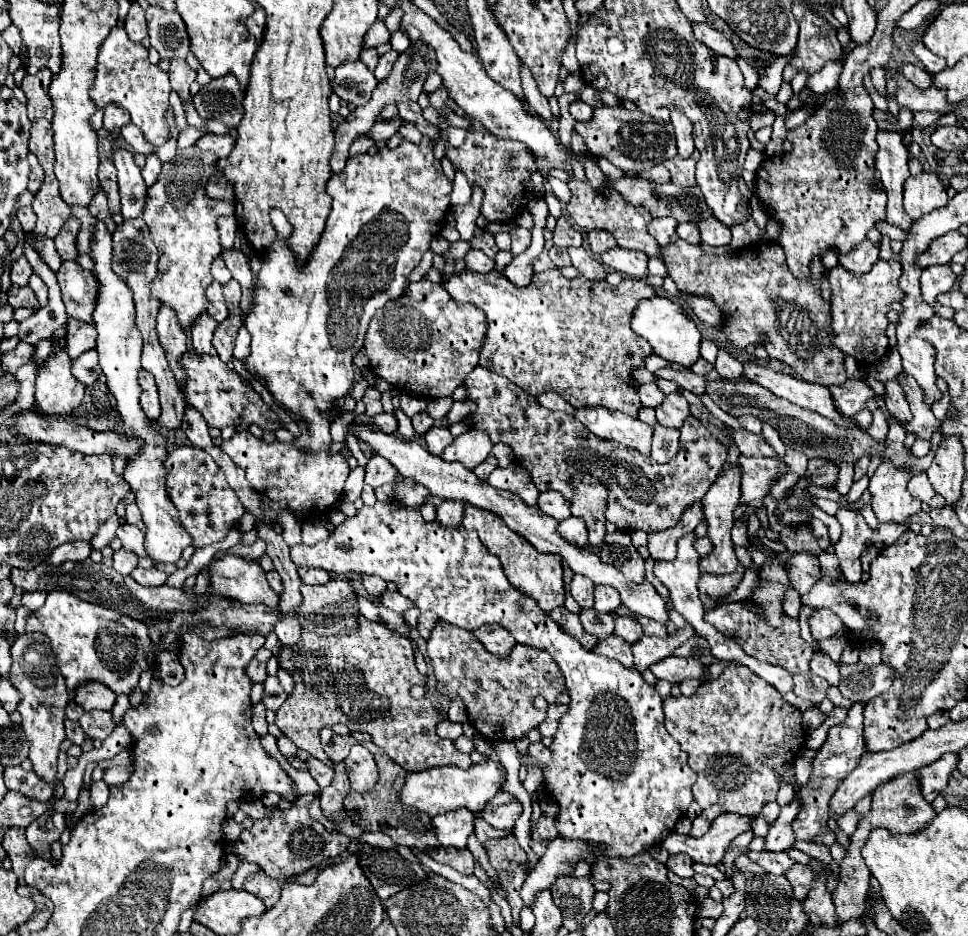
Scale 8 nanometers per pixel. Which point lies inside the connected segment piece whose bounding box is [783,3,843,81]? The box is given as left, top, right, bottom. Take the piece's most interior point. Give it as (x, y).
(818, 43)

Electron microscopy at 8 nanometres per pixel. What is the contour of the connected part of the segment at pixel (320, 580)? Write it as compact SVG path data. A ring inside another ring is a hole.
M299 569L299 577L305 585L325 585L331 581L331 575L323 569Z

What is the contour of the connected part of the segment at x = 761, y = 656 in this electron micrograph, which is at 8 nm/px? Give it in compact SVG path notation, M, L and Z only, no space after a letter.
M749 601L729 603L729 605L709 609L705 613L705 617L707 617L707 623L711 623L719 633L723 633L727 639L737 641L745 649L747 655L757 657L759 661L767 661L771 665L779 665L779 667L787 669L789 673L807 673L809 661L813 657L813 649L809 643L805 643L801 639L799 623L791 617L785 617L785 623L779 629L773 629L753 613L753 607L755 605Z

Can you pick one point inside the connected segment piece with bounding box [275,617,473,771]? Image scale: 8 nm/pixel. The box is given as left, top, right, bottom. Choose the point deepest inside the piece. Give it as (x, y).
(362, 680)

